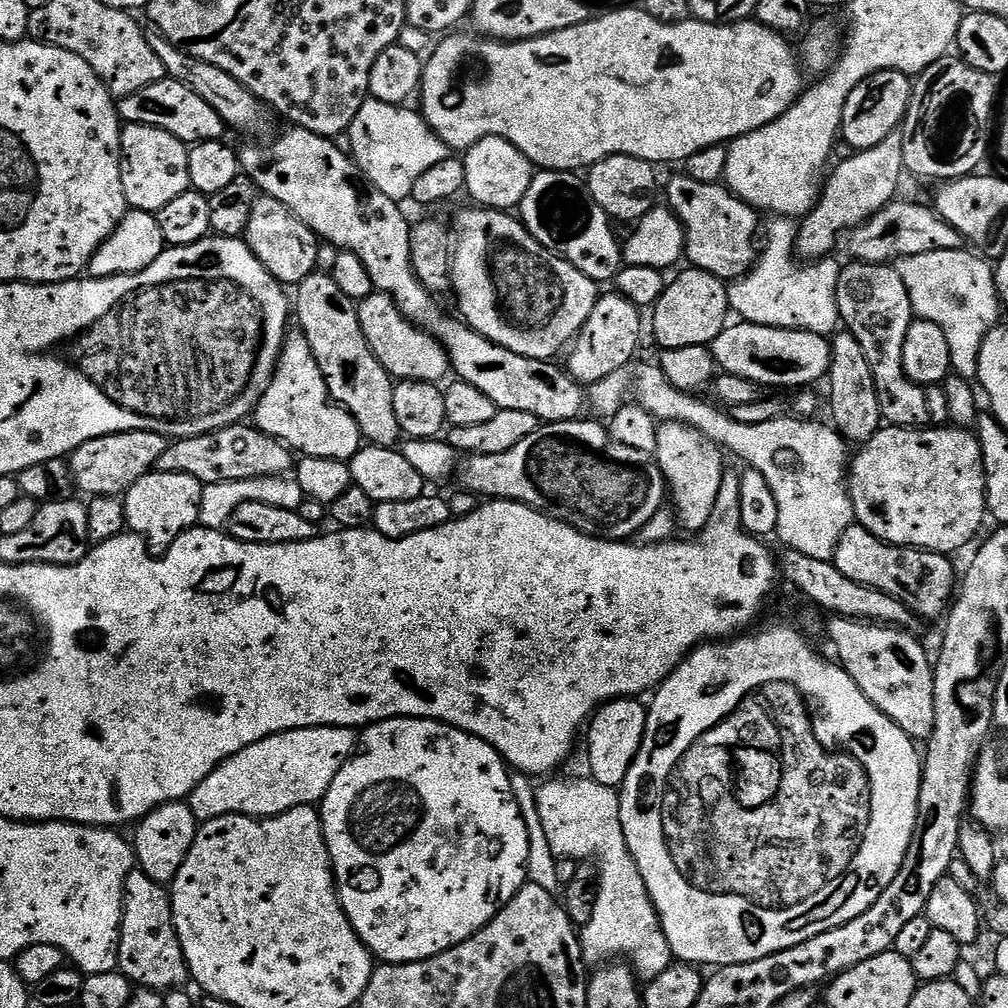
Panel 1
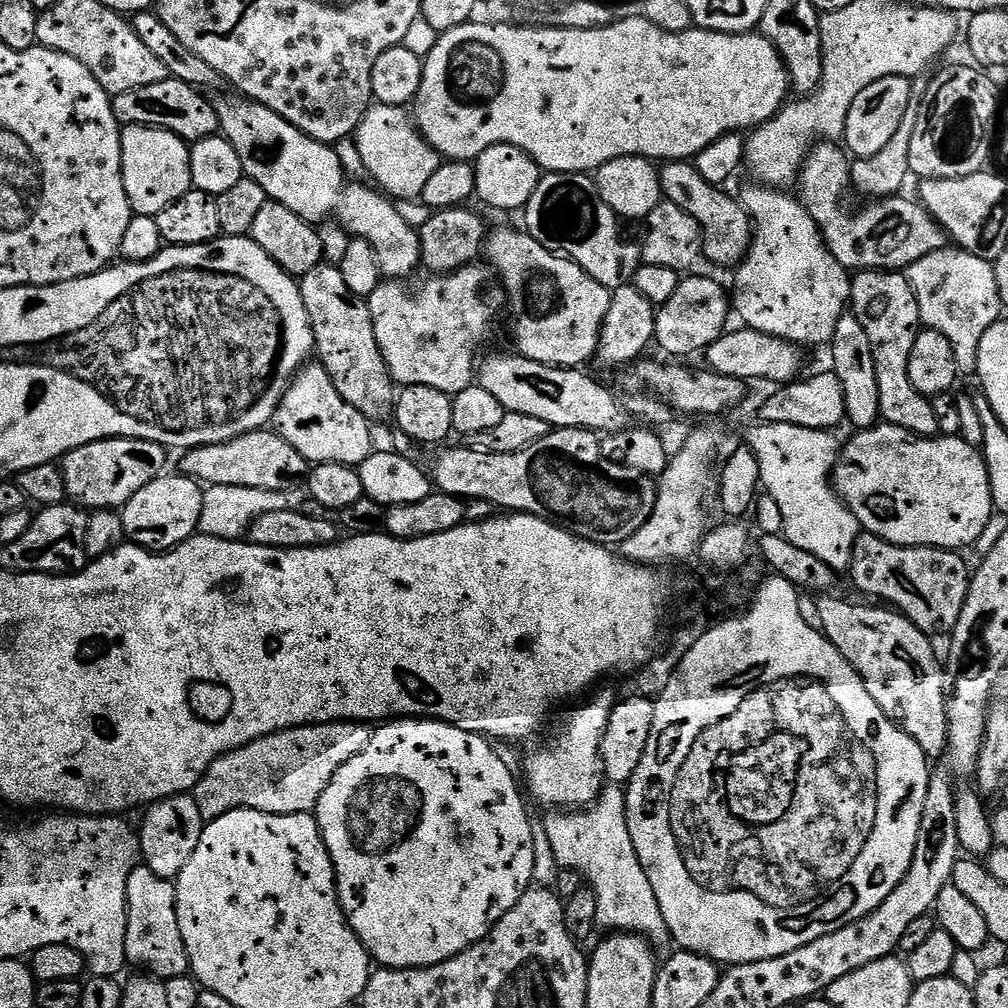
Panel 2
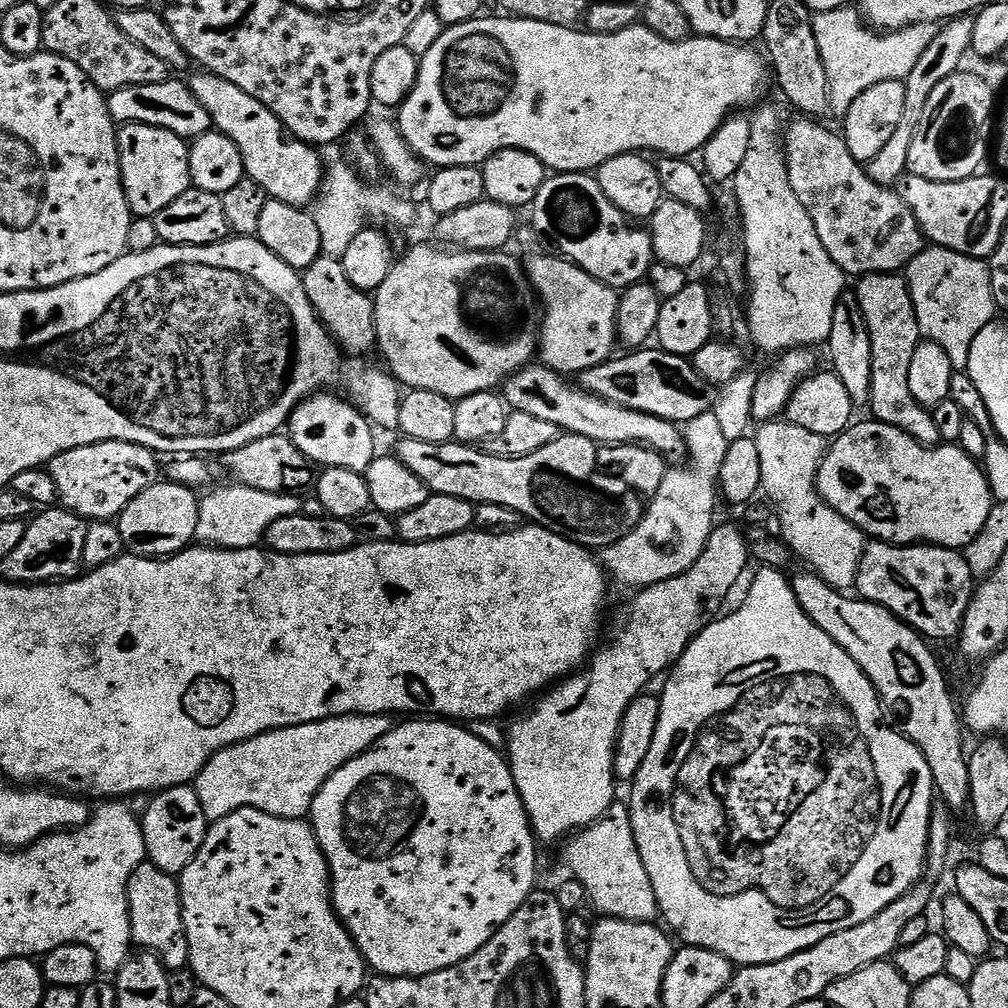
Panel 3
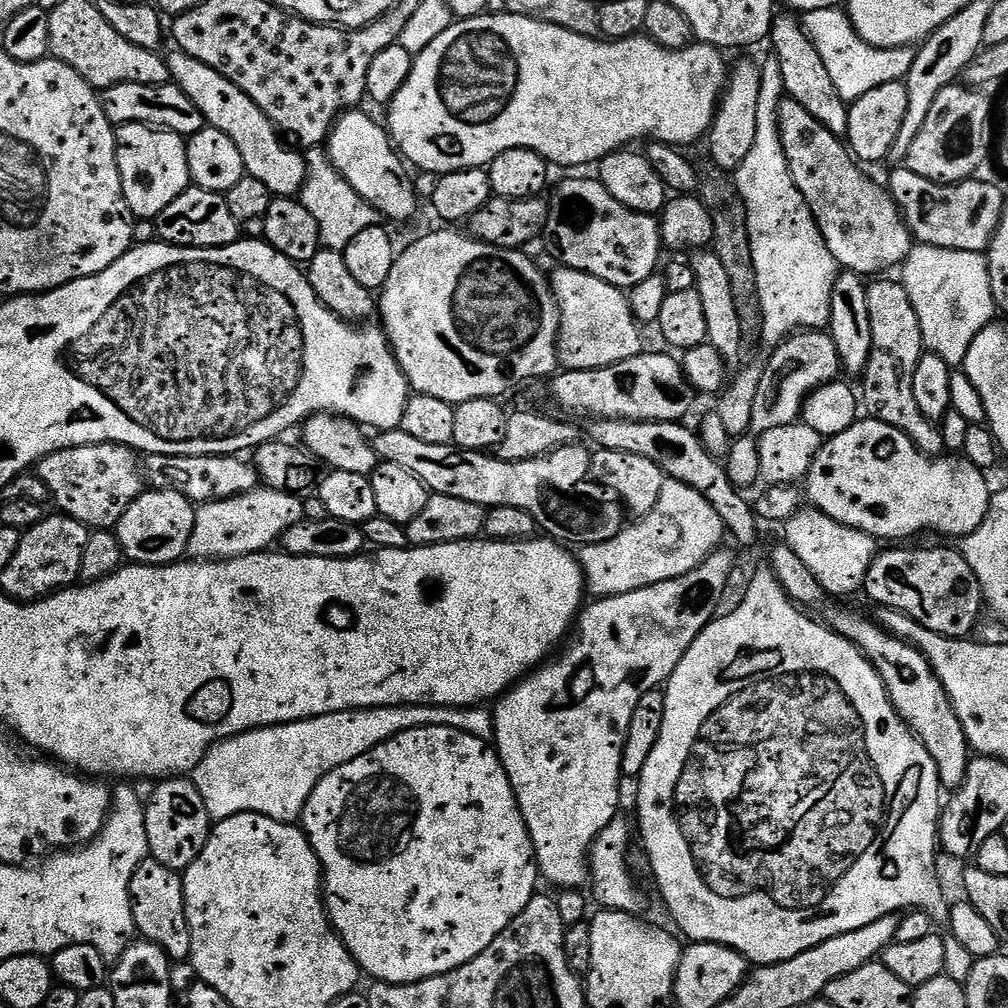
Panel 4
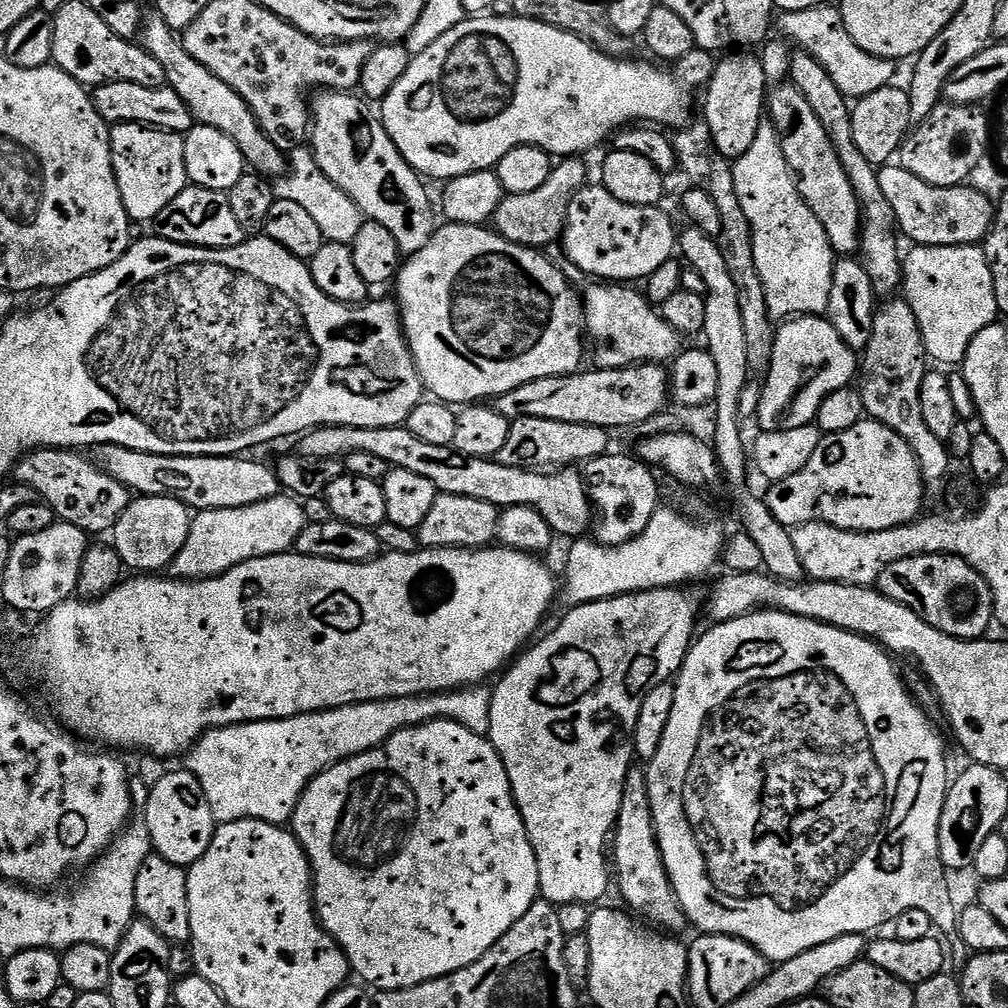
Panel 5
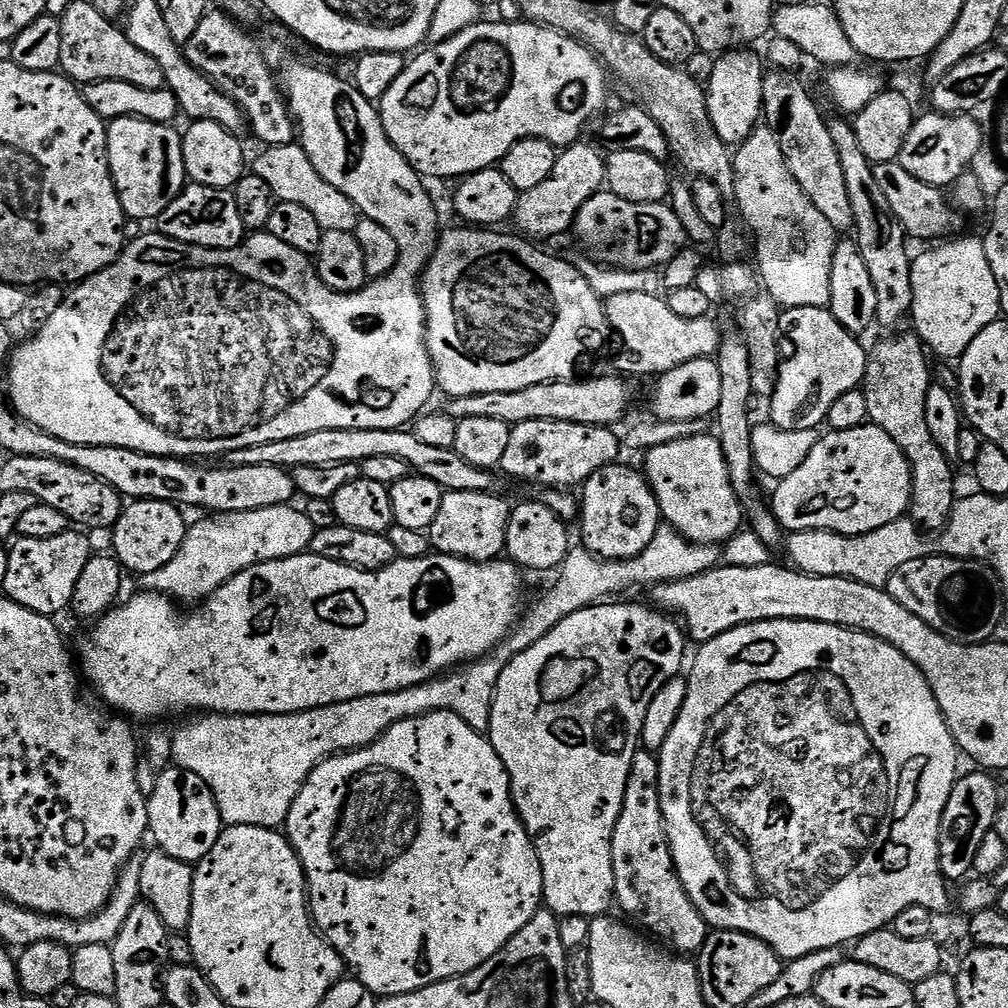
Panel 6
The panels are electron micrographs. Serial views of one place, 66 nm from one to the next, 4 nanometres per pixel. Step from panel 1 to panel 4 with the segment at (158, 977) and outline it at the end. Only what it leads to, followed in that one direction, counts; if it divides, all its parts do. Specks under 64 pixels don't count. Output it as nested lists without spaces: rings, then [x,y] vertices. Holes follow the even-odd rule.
[[[143,860],[134,870],[134,878],[130,878],[130,898],[137,933],[158,945],[169,961],[187,961],[192,954],[192,939],[186,918],[183,875],[177,869],[162,866],[157,860]]]

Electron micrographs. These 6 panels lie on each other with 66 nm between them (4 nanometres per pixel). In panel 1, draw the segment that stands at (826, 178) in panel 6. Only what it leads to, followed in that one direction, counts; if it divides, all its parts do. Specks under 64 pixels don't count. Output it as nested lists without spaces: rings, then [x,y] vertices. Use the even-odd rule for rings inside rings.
[[[897,198],[887,204],[861,228],[851,229],[847,240],[848,252],[852,255],[849,257],[853,261],[886,265],[914,254],[930,254],[934,250],[958,250],[966,244],[964,237],[958,234],[958,230],[954,230],[954,226],[950,226],[950,222],[946,222],[937,214],[935,207],[911,204],[903,198]]]

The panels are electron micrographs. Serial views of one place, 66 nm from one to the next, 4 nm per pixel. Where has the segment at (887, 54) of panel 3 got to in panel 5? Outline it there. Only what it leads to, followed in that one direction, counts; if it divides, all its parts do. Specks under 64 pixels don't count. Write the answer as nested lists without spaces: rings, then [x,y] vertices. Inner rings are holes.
[[[821,6],[810,10],[785,12],[779,17],[778,28],[789,41],[797,40],[799,47],[806,50],[834,78],[834,86],[842,90],[849,98],[859,98],[866,94],[874,94],[874,90],[882,90],[893,83],[896,76],[897,61],[887,60],[881,56],[870,54],[850,38],[850,30],[846,30],[846,22],[842,18],[839,7]]]

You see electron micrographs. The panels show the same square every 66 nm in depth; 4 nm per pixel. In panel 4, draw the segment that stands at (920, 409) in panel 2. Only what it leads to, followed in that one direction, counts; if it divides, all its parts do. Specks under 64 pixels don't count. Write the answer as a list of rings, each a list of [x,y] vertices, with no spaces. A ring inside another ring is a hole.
[[[876,278],[868,284],[868,293],[866,294],[866,310],[870,310],[870,334],[872,335],[872,345],[870,346],[870,358],[866,362],[864,371],[862,373],[862,381],[864,380],[864,394],[862,390],[862,404],[866,409],[868,407],[867,415],[873,420],[881,420],[890,426],[894,426],[898,430],[902,430],[902,434],[906,434],[913,442],[917,450],[924,453],[926,456],[937,457],[944,452],[944,443],[942,442],[942,434],[939,427],[931,420],[926,418],[926,414],[922,414],[922,410],[918,410],[918,401],[914,398],[914,370],[918,370],[918,362],[923,358],[926,351],[924,346],[924,339],[922,338],[922,330],[918,326],[918,314],[914,314],[914,306],[910,302],[910,294],[906,294],[903,283],[899,279],[888,280],[892,278]]]

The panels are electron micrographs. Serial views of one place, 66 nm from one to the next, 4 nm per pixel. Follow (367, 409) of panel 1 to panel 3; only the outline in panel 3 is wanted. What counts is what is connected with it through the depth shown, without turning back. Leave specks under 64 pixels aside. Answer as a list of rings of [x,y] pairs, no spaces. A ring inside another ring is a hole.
[[[323,254],[311,266],[303,269],[302,279],[306,298],[310,298],[316,316],[323,322],[337,345],[349,357],[367,357],[369,355],[367,352],[377,347],[376,305],[373,297],[367,292],[358,290],[358,286],[354,286],[354,282],[346,278],[346,270],[340,259]]]

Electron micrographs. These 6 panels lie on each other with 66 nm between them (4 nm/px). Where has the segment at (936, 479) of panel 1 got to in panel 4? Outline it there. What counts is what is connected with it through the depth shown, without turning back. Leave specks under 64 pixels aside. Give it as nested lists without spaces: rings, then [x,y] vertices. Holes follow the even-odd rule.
[[[860,418],[849,429],[844,430],[837,436],[829,436],[821,443],[818,454],[810,466],[808,475],[803,481],[802,487],[808,495],[807,503],[811,507],[817,508],[822,514],[834,518],[839,524],[845,524],[851,528],[856,528],[860,532],[865,532],[868,536],[875,536],[877,541],[892,540],[888,542],[904,542],[907,536],[916,536],[919,532],[941,532],[944,536],[962,537],[970,534],[982,526],[982,522],[988,513],[988,504],[992,500],[992,492],[988,488],[988,480],[985,469],[974,466],[970,461],[961,458],[956,454],[941,454],[935,458],[926,456],[914,446],[914,442],[902,430],[890,426],[881,420],[871,418]]]

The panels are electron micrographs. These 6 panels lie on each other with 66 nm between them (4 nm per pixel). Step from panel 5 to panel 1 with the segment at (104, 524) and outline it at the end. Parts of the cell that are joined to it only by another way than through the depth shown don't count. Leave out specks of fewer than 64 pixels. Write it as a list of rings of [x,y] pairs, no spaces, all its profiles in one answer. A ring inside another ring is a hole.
[[[146,430],[115,432],[102,438],[94,438],[71,453],[72,482],[77,489],[91,498],[97,494],[123,494],[138,478],[155,469],[158,458],[166,454],[170,441],[162,434]]]

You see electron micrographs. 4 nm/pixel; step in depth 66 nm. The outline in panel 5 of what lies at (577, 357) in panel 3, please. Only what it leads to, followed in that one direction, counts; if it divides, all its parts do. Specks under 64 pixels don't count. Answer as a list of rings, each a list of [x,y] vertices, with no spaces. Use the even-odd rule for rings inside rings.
[[[596,282],[593,288],[583,293],[582,303],[584,305],[584,322],[586,332],[602,343],[608,344],[608,349],[600,356],[599,363],[606,368],[623,368],[629,364],[660,364],[661,362],[675,361],[681,351],[682,337],[665,322],[664,317],[654,305],[648,301],[643,291],[635,292],[635,287],[625,286],[620,282]]]

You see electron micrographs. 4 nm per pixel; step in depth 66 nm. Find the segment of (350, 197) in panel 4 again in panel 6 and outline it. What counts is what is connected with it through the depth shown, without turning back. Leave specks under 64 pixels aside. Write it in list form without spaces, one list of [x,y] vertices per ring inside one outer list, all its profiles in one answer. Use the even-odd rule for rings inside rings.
[[[293,142],[286,147],[267,147],[254,162],[253,175],[265,179],[274,191],[277,201],[293,202],[303,206],[317,219],[321,229],[355,231],[360,221],[360,212],[355,204],[341,188],[337,188],[327,177],[318,174],[310,162],[309,156],[299,143]]]

